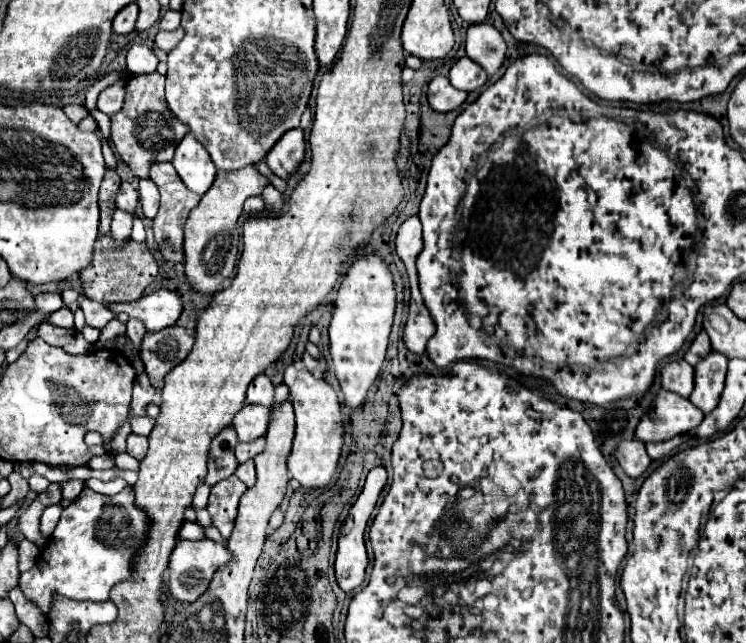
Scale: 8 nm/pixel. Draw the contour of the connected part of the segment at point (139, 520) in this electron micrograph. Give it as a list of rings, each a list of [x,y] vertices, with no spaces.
[[[131,485],[113,497],[85,487],[79,497],[63,509],[61,519],[47,547],[41,549],[35,567],[21,573],[19,589],[45,617],[51,613],[55,595],[73,601],[105,601],[109,599],[113,585],[127,581],[133,575],[133,561],[145,547],[149,525],[151,517],[137,507]]]

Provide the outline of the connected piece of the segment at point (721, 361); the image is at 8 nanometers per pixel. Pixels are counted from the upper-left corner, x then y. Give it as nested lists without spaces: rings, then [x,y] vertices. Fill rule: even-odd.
[[[709,353],[709,357],[697,363],[695,389],[689,401],[697,405],[697,409],[701,409],[703,415],[709,415],[717,407],[725,383],[725,371],[727,371],[727,361],[721,353]]]

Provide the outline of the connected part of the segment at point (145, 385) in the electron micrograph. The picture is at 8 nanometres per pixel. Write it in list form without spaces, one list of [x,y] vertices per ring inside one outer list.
[[[137,375],[135,379],[135,387],[133,387],[133,401],[131,401],[131,413],[133,415],[145,415],[145,405],[155,401],[157,389],[149,383],[149,377]]]

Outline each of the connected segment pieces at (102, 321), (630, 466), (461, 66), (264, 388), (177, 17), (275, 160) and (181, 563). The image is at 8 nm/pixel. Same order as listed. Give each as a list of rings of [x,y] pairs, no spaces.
[[[83,299],[81,301],[81,309],[85,313],[85,321],[89,327],[95,327],[95,329],[103,329],[115,315],[107,309],[107,305],[101,305],[97,301],[91,301],[91,299]]]
[[[631,439],[631,441],[621,441],[621,445],[619,445],[617,451],[615,451],[615,457],[617,457],[621,469],[623,469],[629,477],[633,477],[633,479],[641,477],[641,473],[643,473],[643,471],[649,467],[649,463],[651,463],[651,459],[649,459],[649,455],[647,455],[647,451],[645,451],[645,445],[643,445],[641,441],[635,441],[635,439]]]
[[[461,57],[453,63],[453,67],[449,71],[449,81],[453,83],[453,87],[469,93],[469,91],[475,91],[485,85],[487,73],[469,57]]]
[[[265,373],[257,375],[251,381],[251,385],[247,389],[247,403],[265,405],[265,407],[269,407],[273,403],[273,385]]]
[[[167,9],[159,21],[159,29],[163,31],[173,31],[179,27],[179,21],[181,21],[181,13],[179,11],[173,11],[173,9]]]
[[[289,129],[289,133],[285,133],[285,137],[281,137],[281,141],[277,141],[277,145],[273,145],[273,149],[265,155],[265,163],[271,167],[275,175],[287,179],[287,175],[293,173],[301,163],[303,151],[303,129]]]
[[[179,539],[173,553],[171,553],[171,559],[169,559],[169,577],[167,577],[167,585],[169,585],[169,593],[173,597],[177,597],[177,601],[185,601],[185,603],[193,603],[199,595],[203,595],[211,583],[211,577],[213,573],[225,565],[229,559],[231,559],[231,551],[213,541],[213,539],[197,539],[197,541],[191,541],[191,539]]]

